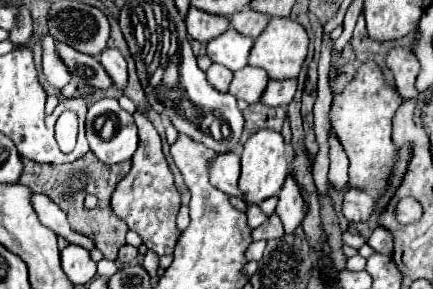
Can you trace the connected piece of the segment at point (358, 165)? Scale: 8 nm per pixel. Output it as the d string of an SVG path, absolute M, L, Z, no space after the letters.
M375 62L361 64L343 92L335 94L331 124L349 158L349 190L345 192L341 208L349 222L367 222L377 206L377 200L387 190L387 180L395 170L399 152L391 138L391 120L401 102L403 98L391 84L385 82L385 76Z

